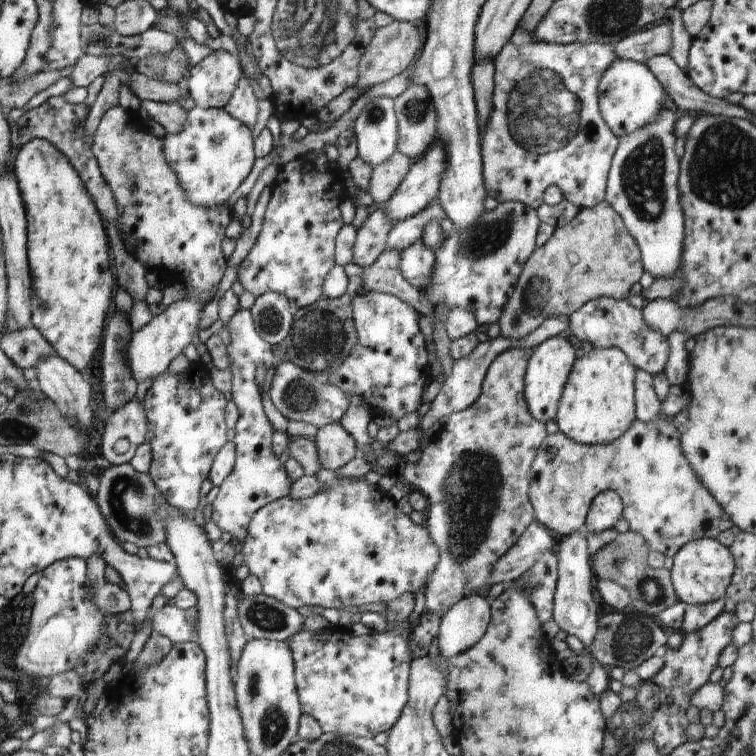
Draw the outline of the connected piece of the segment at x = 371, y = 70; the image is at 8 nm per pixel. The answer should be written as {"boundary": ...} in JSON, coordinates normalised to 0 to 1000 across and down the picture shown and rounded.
{"boundary":[[[520,26],[516,32],[503,36],[503,42],[497,42],[497,53],[491,54],[492,63],[487,63],[487,69],[481,67],[481,79],[475,79],[476,111],[471,111],[474,116],[483,119],[538,94],[556,66],[556,45],[542,28]]]}

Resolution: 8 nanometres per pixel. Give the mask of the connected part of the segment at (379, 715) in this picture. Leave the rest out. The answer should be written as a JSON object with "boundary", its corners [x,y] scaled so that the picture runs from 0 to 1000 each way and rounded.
{"boundary":[[[438,831],[429,837],[414,839],[413,836],[399,833],[388,839],[381,847],[385,861],[389,864],[390,874],[390,903],[394,906],[396,927],[399,933],[401,944],[414,947],[429,970],[452,968],[456,972],[468,972],[470,975],[495,976],[503,968],[513,968],[522,960],[533,937],[538,934],[540,911],[542,909],[542,886],[546,876],[544,870],[544,856],[541,841],[517,841],[504,836],[491,836],[485,840],[466,841],[460,833]]]}

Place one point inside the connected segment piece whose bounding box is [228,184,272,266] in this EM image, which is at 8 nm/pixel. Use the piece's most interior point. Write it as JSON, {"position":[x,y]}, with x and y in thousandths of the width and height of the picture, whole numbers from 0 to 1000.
{"position":[321,324]}

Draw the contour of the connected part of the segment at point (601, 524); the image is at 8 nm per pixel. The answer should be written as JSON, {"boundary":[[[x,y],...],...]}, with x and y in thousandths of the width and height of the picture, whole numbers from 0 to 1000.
{"boundary":[[[808,649],[795,651],[782,667],[771,700],[783,706],[794,706],[812,693],[824,683],[824,660],[819,652]]]}

